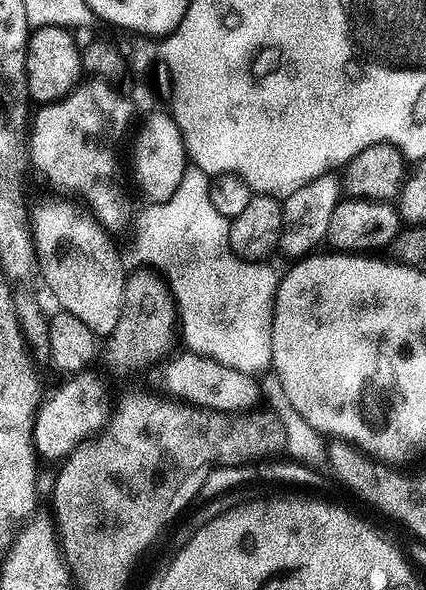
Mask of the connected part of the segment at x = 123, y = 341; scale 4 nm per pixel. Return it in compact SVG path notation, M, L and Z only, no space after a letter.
M137 268L141 269L134 273L132 270L126 276L121 318L103 345L103 361L105 357L106 367L117 377L129 377L132 373L143 372L156 361L164 362L174 352L173 344L179 341L177 303L168 281L152 268Z

